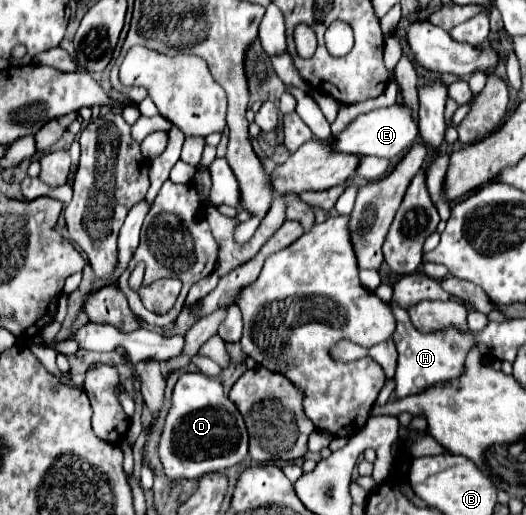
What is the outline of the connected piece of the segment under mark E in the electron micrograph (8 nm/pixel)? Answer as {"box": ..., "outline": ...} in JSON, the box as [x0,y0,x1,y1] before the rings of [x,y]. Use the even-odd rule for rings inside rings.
{"box":[332,104,416,158],"outline":[[[402,104],[390,108],[376,108],[372,112],[360,114],[354,118],[340,134],[332,136],[332,150],[338,154],[356,154],[356,156],[378,156],[378,158],[396,158],[406,152],[416,142],[416,122],[412,112]]]}

